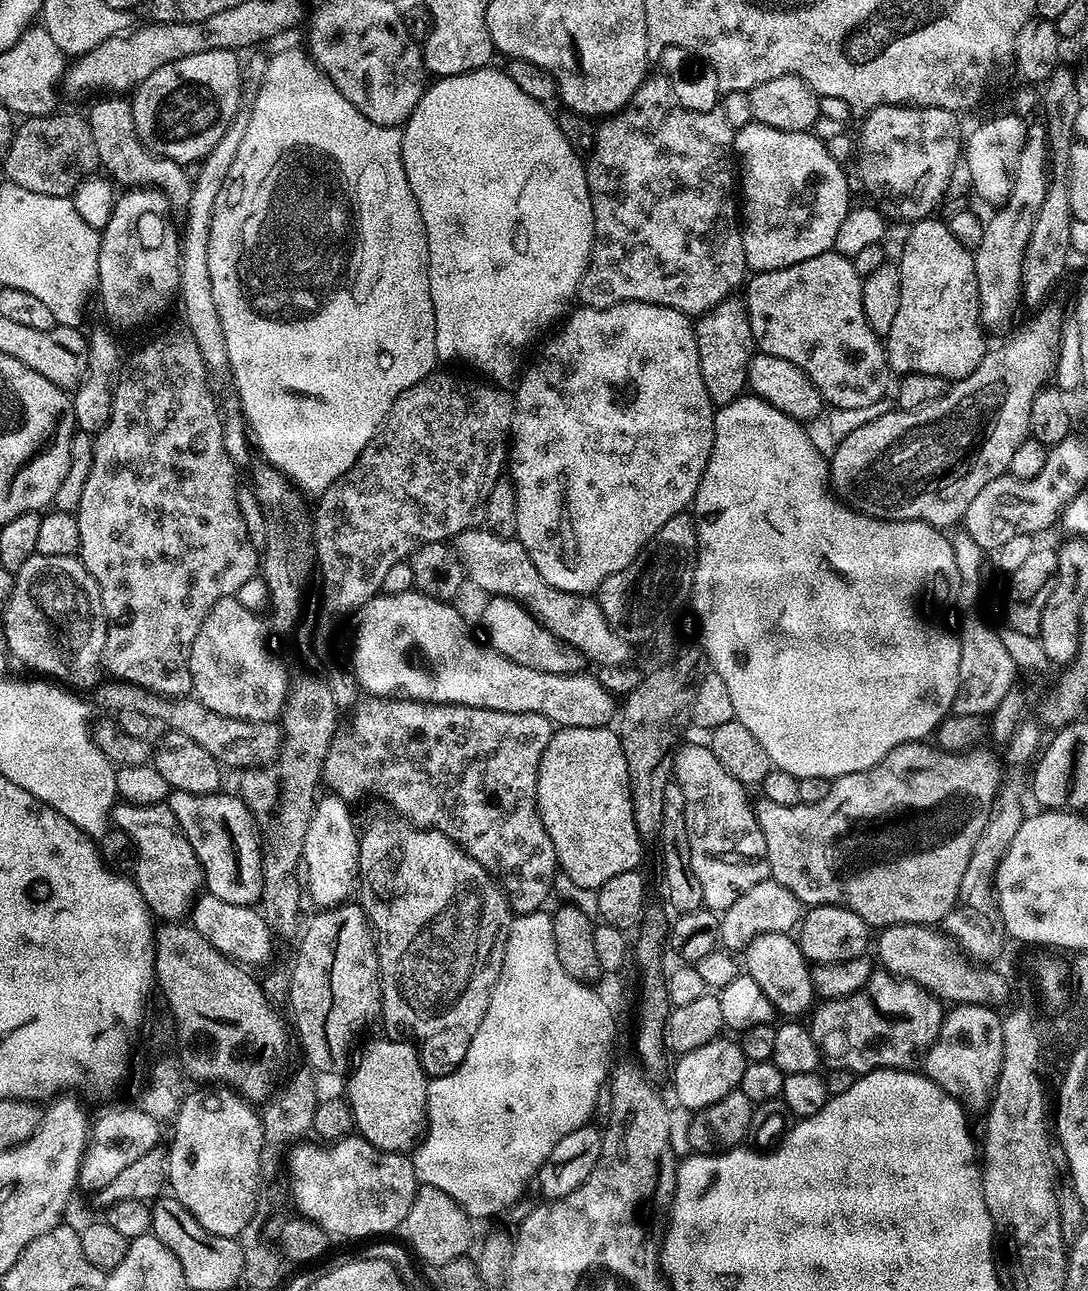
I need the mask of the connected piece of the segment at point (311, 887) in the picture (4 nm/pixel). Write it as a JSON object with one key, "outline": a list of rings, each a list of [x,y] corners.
{"outline":[[[328,794],[317,801],[315,814],[311,816],[303,847],[304,880],[306,890],[317,907],[336,907],[345,903],[354,892],[359,879],[360,840],[357,828],[343,797]]]}

